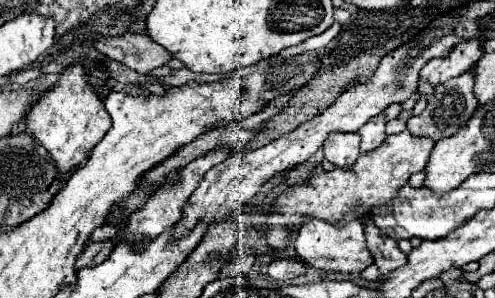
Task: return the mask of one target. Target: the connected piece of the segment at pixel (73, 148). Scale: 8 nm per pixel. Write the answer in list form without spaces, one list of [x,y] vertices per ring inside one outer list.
[[[76,64],[66,68],[58,84],[44,92],[38,104],[32,106],[32,110],[26,116],[24,134],[34,136],[38,144],[42,144],[50,152],[60,174],[68,176],[90,156],[92,148],[102,140],[110,126],[112,126],[110,114],[106,112],[102,100],[94,94],[92,86],[84,78],[82,66]]]

